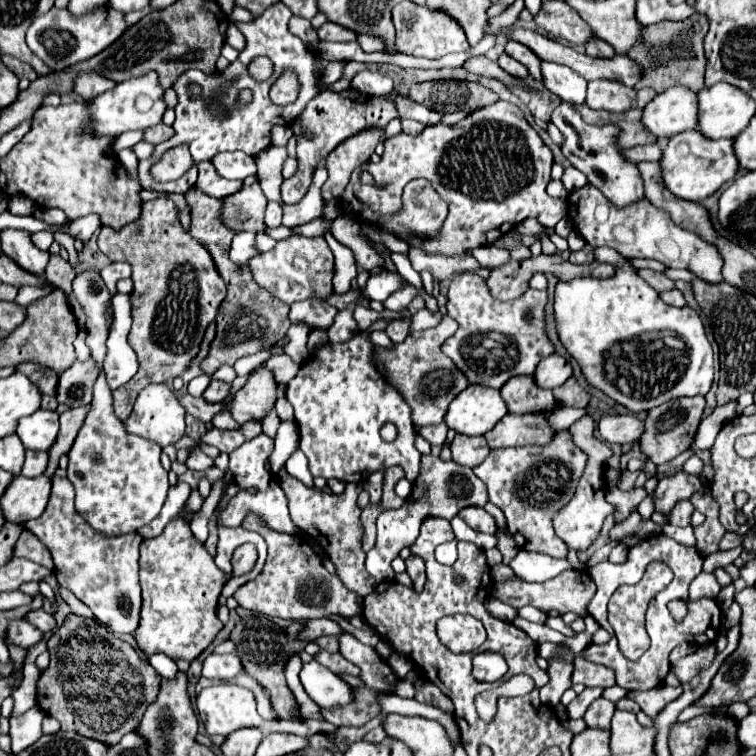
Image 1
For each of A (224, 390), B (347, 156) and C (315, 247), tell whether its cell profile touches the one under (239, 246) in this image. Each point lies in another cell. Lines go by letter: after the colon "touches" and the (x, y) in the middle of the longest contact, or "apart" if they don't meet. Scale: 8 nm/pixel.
A: apart
B: apart
C: touches (253, 256)

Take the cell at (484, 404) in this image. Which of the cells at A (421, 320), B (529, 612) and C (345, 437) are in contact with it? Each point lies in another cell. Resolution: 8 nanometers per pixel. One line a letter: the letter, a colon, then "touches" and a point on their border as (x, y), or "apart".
A: apart
B: apart
C: apart

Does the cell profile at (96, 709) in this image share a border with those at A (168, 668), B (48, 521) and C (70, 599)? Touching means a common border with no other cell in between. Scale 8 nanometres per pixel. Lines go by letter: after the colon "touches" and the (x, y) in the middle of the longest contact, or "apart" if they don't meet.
A: touches (153, 667)
B: touches (106, 626)
C: touches (83, 617)

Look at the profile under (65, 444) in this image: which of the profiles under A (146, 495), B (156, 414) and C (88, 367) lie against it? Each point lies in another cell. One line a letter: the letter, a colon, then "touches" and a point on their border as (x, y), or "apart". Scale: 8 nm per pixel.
A: touches (80, 429)
B: apart
C: touches (79, 405)

